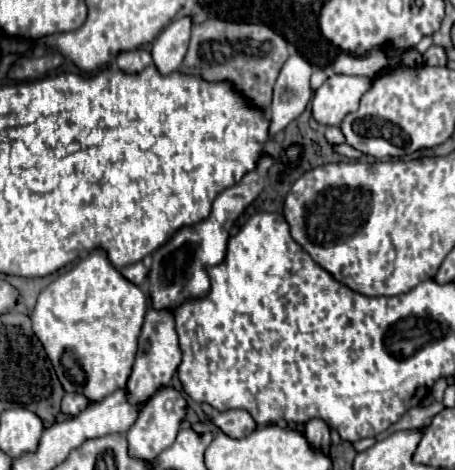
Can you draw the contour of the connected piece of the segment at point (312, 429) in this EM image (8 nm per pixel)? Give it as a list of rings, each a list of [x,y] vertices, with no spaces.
[[[320,418],[308,420],[304,426],[304,432],[306,432],[306,438],[310,440],[312,446],[322,448],[324,452],[330,450],[330,428],[324,420],[320,420]]]

